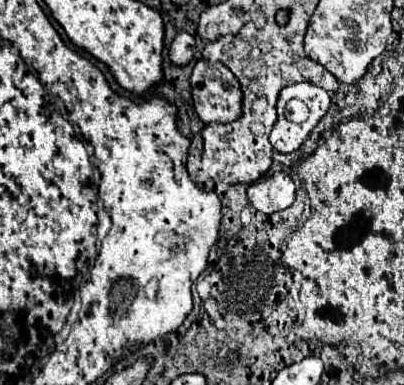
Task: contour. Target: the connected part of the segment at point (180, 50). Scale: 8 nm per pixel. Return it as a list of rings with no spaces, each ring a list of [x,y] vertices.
[[[187,31],[177,33],[177,37],[173,39],[171,47],[169,47],[169,59],[173,65],[185,65],[193,59],[195,55],[195,39],[193,35],[189,35]]]

